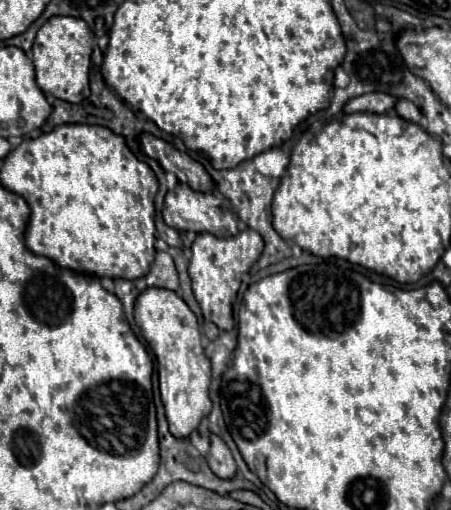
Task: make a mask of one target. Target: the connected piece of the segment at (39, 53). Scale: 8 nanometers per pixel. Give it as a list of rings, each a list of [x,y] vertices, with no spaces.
[[[50,17],[38,31],[34,39],[34,67],[36,67],[36,81],[40,89],[56,99],[68,103],[82,103],[90,97],[90,55],[96,45],[94,33],[88,29],[86,21],[76,17]]]

